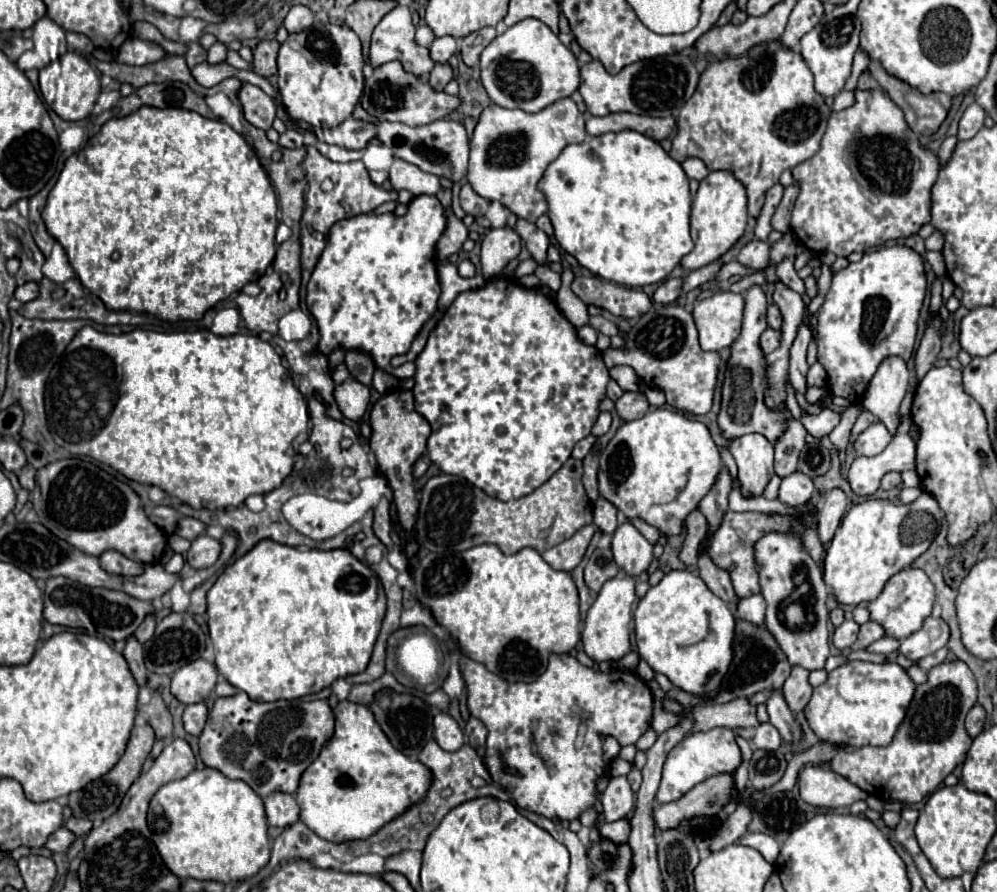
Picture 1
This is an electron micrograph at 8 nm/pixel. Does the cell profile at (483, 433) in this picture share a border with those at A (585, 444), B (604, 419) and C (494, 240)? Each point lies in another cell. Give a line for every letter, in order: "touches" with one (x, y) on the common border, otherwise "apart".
A: touches (577, 442)
B: touches (594, 423)
C: touches (493, 278)

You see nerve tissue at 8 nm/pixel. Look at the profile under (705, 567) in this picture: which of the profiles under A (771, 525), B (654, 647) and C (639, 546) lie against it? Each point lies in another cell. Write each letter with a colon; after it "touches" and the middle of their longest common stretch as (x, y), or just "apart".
A: touches (724, 570)
B: touches (712, 591)
C: apart

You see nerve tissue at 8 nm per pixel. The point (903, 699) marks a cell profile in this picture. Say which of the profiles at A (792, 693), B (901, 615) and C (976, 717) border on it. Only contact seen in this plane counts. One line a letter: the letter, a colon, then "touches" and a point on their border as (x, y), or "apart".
A: touches (808, 701)
B: apart
C: apart

